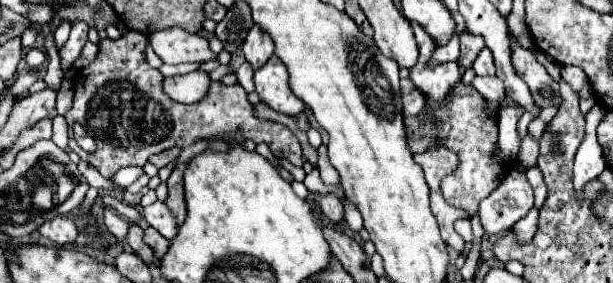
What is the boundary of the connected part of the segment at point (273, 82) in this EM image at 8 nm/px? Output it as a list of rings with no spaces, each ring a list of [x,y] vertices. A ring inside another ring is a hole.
[[[275,54],[271,60],[267,60],[267,64],[263,64],[263,68],[255,70],[255,90],[259,92],[259,98],[277,112],[295,116],[305,110],[305,104],[291,92],[287,84],[285,64]]]

